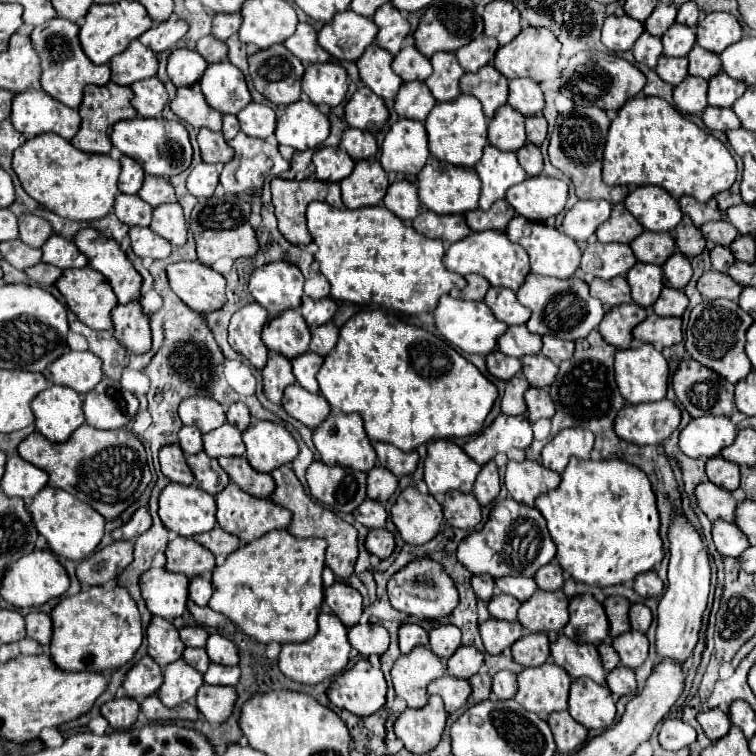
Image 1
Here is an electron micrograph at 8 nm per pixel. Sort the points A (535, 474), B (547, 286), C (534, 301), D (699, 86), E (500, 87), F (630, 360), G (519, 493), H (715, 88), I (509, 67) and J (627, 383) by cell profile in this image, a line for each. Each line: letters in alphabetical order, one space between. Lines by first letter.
A G
B C
D
E
F J
H
I

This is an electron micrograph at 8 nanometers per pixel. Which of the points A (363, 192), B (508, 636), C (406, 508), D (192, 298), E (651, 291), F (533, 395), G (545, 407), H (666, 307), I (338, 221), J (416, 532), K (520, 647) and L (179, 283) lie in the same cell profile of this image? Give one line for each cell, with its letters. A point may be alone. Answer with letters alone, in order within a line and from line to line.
A
B
C J
D L
E
F G
H
I
K

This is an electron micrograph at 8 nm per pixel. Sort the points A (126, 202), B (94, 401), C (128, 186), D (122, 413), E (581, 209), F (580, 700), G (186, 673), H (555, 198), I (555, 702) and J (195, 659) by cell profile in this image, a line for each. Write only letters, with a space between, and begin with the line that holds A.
A
B D
C
E
F
G
H
I
J

